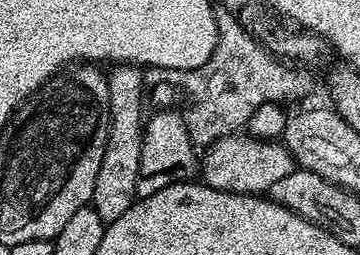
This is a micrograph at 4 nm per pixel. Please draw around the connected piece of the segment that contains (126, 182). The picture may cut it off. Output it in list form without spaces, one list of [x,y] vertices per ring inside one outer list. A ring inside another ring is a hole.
[[[119,63],[109,68],[106,75],[108,103],[110,104],[110,124],[108,141],[104,145],[104,161],[100,161],[100,173],[96,173],[96,189],[92,205],[96,213],[107,223],[116,221],[139,198],[138,181],[140,173],[140,149],[144,130],[142,115],[142,71],[133,63]]]

